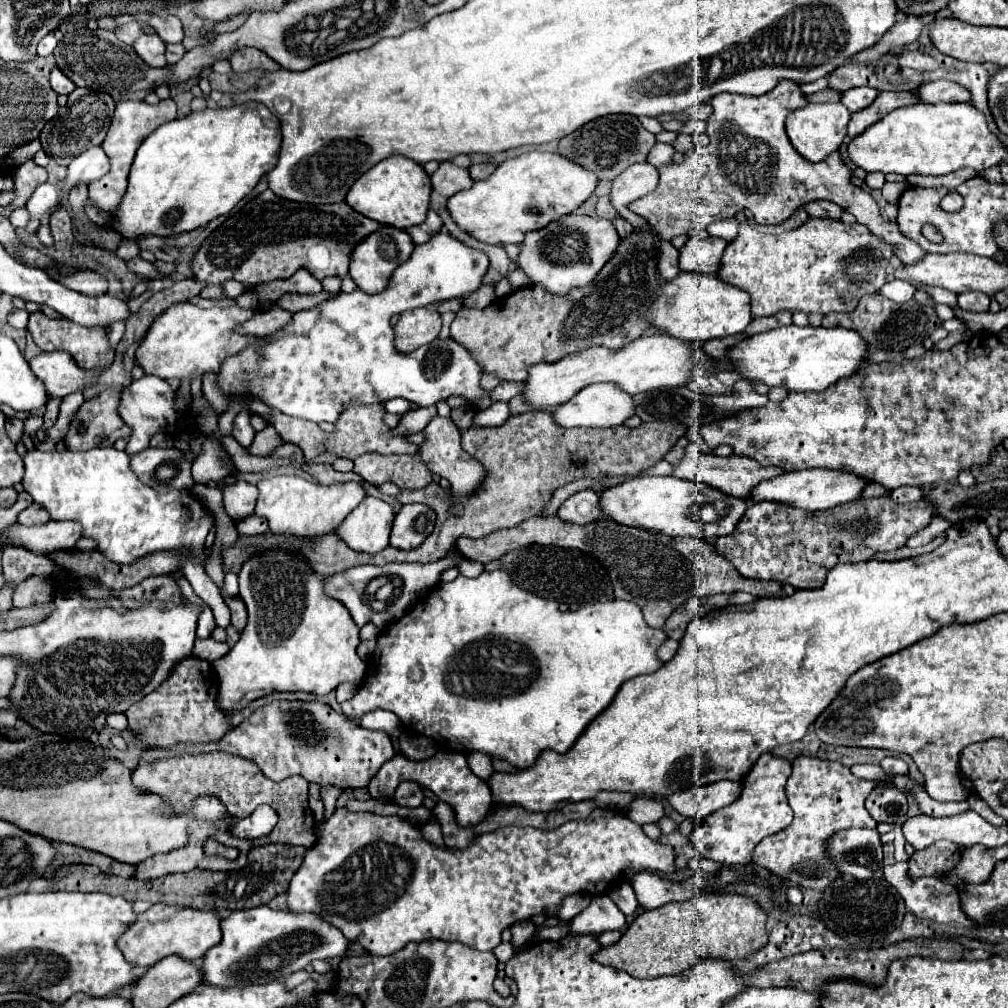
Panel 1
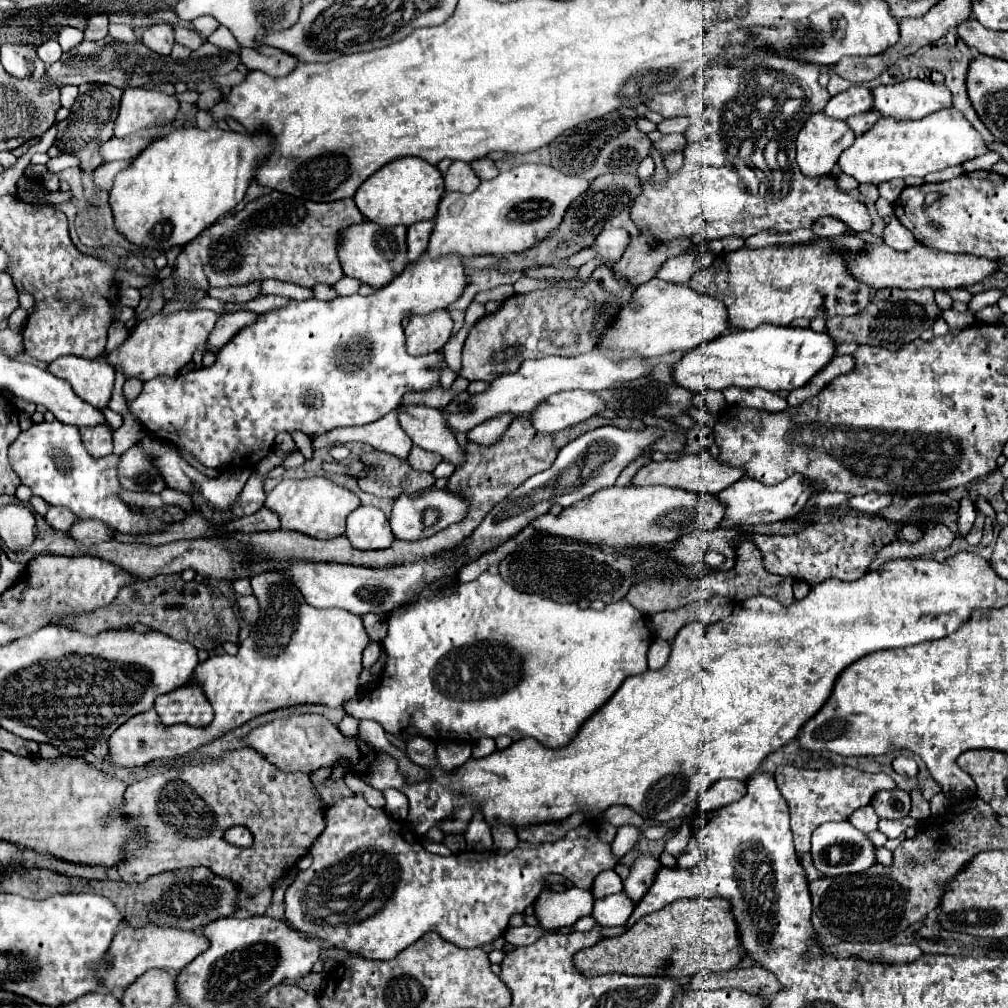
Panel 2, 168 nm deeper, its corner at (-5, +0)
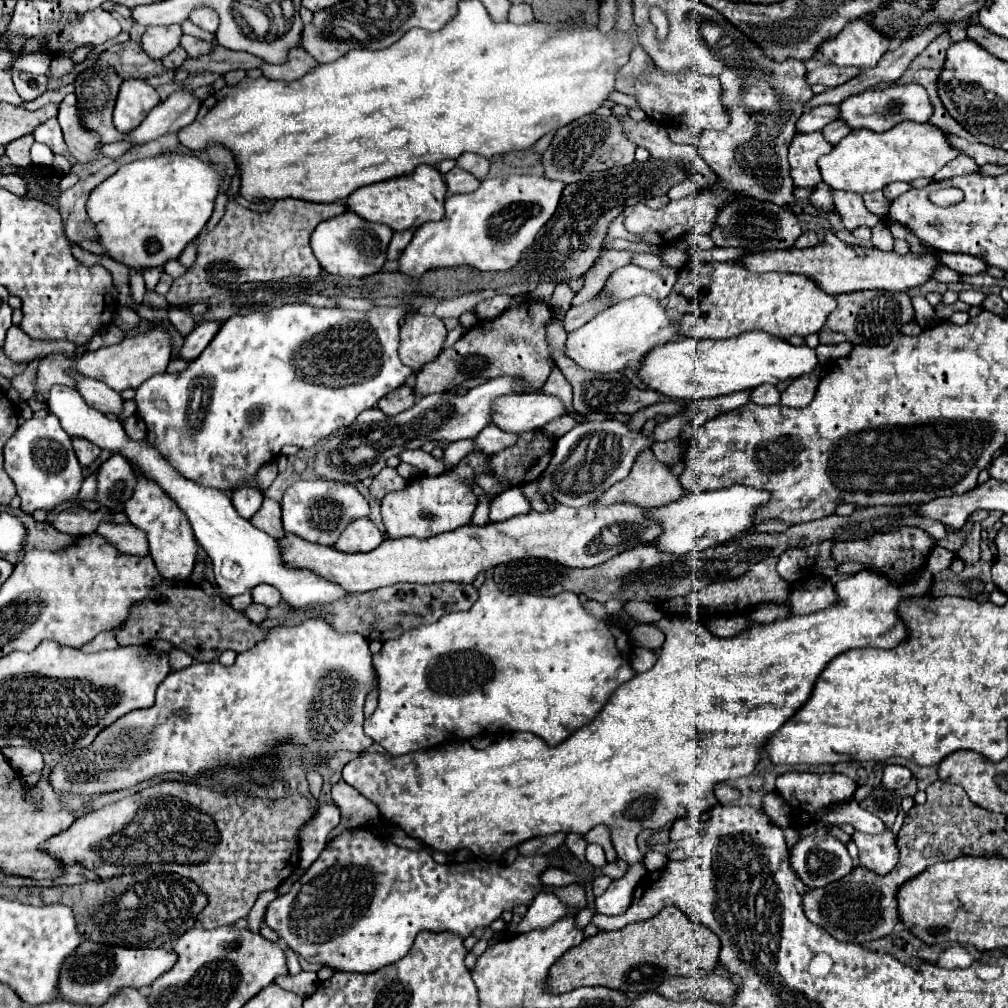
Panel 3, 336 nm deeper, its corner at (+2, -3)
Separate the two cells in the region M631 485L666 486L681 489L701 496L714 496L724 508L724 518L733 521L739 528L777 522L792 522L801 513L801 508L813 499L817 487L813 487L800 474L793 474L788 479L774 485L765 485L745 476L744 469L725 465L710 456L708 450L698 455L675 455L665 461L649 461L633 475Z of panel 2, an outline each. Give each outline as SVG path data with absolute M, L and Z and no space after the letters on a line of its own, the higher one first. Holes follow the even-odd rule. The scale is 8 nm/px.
M708 450L698 455L675 455L665 461L649 461L633 475L631 485L635 486L666 486L674 489L681 489L691 493L698 493L701 496L714 496L715 494L728 489L735 480L745 476L744 469L725 465L710 456Z
M793 474L788 479L774 485L765 485L747 476L735 480L728 489L714 495L724 508L724 518L733 521L739 528L756 526L763 528L764 524L777 522L792 522L801 513L801 508L813 499L817 493L817 487L813 487L800 474Z

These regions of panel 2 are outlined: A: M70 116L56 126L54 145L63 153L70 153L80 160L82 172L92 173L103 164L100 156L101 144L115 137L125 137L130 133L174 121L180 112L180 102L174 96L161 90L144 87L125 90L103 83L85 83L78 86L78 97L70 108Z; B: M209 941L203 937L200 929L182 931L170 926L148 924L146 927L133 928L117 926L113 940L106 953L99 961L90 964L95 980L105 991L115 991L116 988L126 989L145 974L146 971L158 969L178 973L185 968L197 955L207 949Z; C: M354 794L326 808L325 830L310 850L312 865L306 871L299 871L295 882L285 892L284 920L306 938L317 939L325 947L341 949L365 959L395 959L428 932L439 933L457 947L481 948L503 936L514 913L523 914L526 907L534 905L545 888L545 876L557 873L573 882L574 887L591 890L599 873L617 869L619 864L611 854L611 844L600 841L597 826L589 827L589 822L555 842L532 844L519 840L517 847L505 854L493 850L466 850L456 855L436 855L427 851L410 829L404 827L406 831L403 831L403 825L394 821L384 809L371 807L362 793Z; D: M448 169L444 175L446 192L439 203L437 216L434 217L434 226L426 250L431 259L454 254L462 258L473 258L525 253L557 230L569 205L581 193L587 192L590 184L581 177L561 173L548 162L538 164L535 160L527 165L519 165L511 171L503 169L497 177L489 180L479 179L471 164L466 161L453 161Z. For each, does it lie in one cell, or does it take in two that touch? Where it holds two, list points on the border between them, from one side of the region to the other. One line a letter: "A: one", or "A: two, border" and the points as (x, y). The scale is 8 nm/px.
A: two, border (124, 90), (121, 93), (117, 116), (114, 120), (114, 135)
B: one
C: one
D: two, border (482, 180), (471, 192), (446, 192)

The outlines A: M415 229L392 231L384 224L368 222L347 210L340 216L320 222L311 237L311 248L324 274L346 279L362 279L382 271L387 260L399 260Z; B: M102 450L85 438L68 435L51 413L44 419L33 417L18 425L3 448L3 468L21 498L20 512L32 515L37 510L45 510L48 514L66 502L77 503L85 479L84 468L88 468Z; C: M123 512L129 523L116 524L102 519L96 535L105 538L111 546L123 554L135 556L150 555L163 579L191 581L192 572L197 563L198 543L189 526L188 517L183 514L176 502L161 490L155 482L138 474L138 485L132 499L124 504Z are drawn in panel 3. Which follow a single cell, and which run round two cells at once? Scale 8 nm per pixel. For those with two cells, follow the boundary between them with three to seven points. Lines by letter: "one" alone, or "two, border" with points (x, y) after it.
A: two, border (394, 231), (387, 245), (387, 259)
B: two, border (71, 437), (73, 451), (77, 461), (83, 468)
C: two, border (129, 523), (131, 522), (136, 527), (139, 527), (146, 535), (149, 554)

